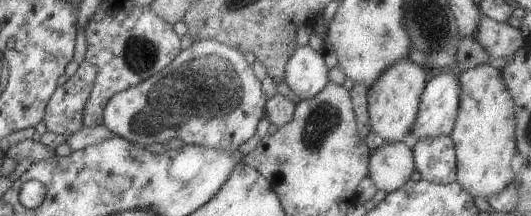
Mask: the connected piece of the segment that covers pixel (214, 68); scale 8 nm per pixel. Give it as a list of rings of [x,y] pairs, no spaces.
[[[200,39],[182,49],[160,72],[113,94],[103,106],[103,125],[112,135],[143,147],[177,138],[186,145],[236,151],[256,132],[256,124],[265,116],[267,99],[260,86],[252,73],[252,65],[239,50],[214,39]]]

